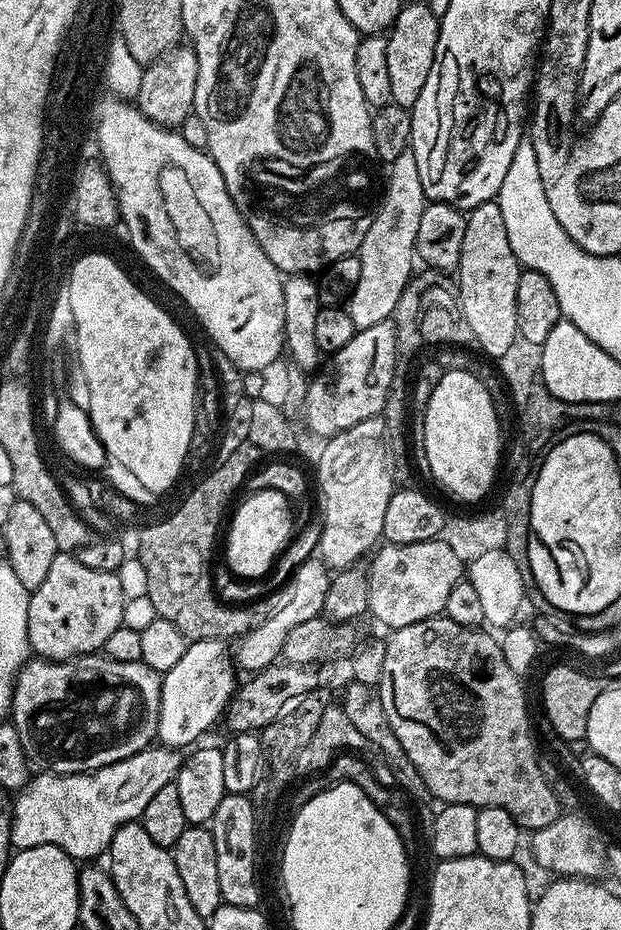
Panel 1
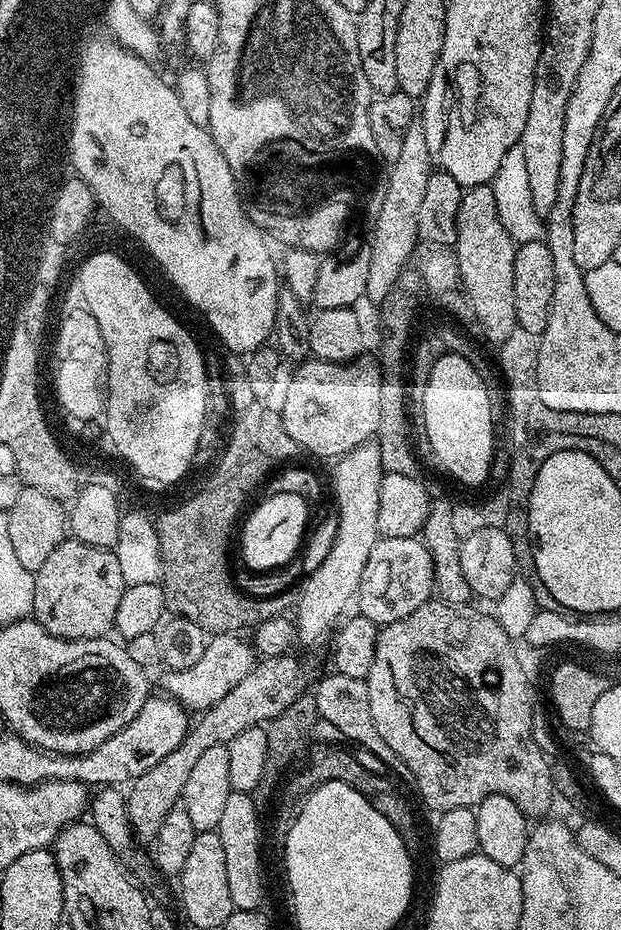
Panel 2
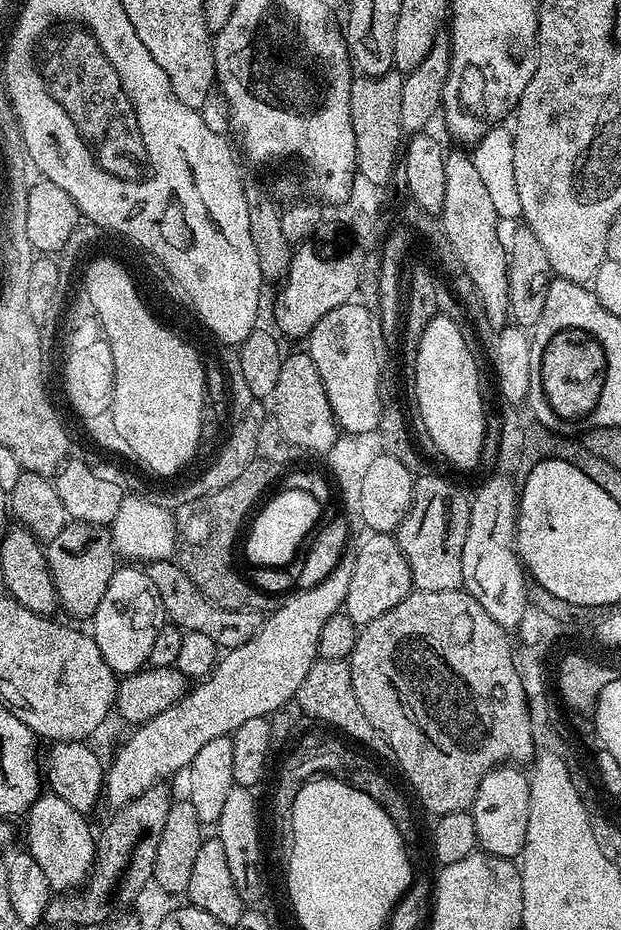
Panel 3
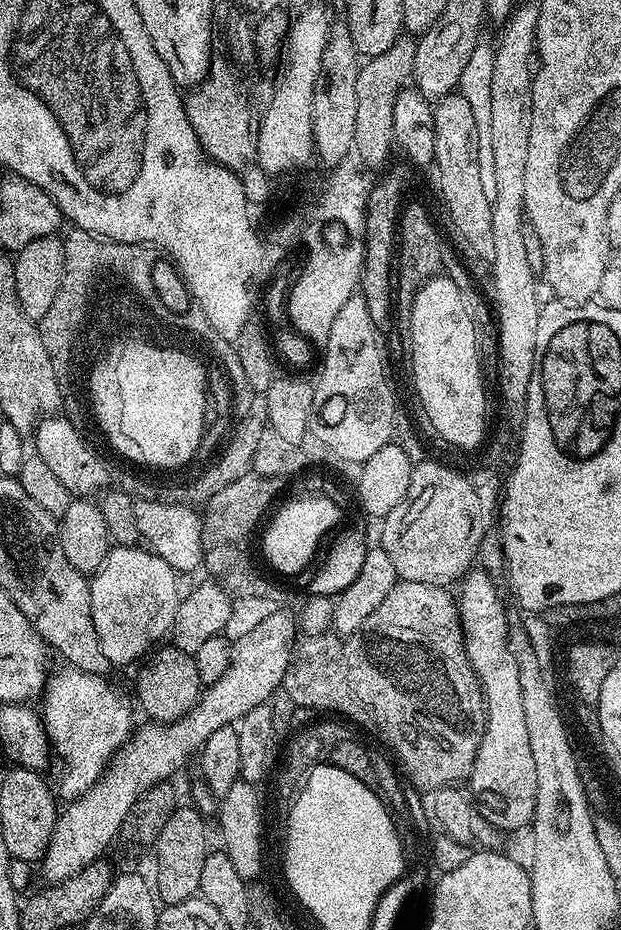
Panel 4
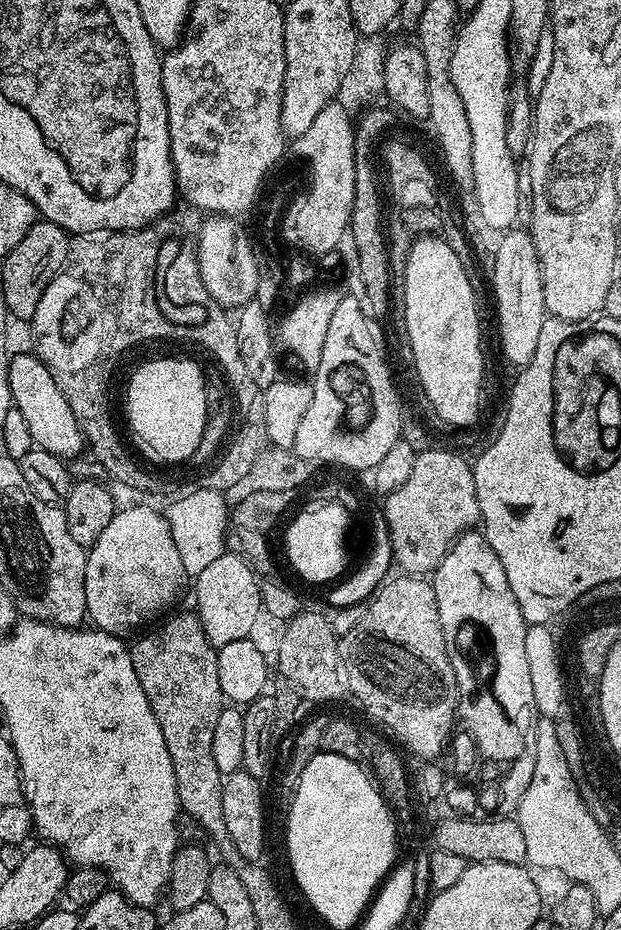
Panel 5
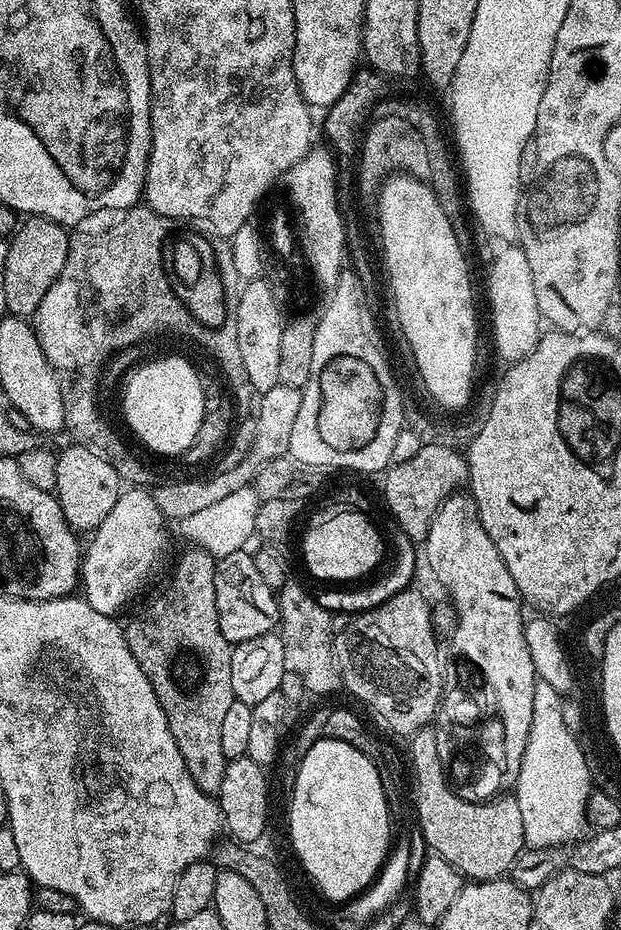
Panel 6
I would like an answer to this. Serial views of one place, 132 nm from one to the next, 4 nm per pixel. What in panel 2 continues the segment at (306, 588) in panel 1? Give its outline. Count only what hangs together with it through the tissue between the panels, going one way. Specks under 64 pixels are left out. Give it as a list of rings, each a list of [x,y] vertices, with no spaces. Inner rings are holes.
[[[234,632],[215,633],[205,643],[202,658],[181,672],[165,671],[160,684],[169,697],[180,701],[181,706],[192,714],[201,714],[214,706],[220,699],[233,690],[238,682],[250,674],[258,661],[258,653],[243,635]]]

